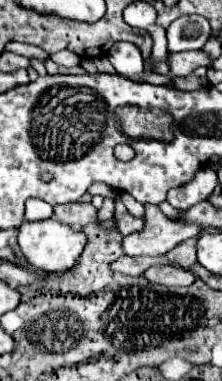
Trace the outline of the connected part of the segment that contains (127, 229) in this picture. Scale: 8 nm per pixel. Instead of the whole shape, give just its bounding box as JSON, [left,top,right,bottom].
[114,196,144,236]

